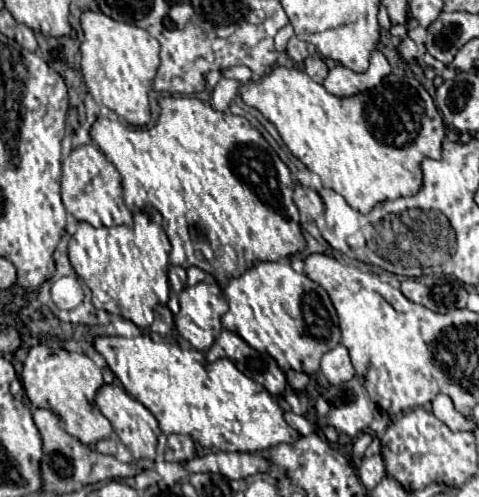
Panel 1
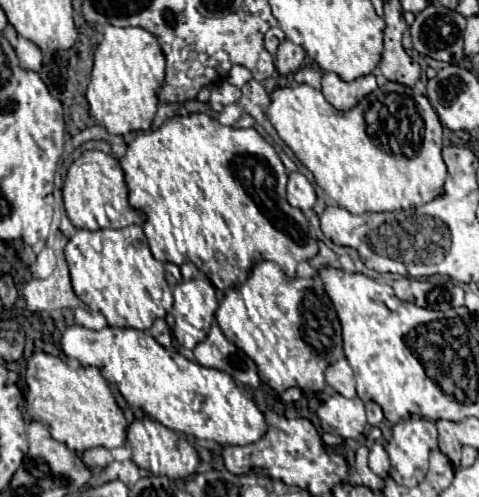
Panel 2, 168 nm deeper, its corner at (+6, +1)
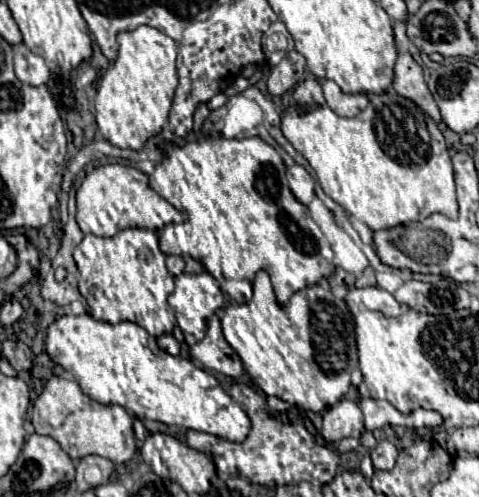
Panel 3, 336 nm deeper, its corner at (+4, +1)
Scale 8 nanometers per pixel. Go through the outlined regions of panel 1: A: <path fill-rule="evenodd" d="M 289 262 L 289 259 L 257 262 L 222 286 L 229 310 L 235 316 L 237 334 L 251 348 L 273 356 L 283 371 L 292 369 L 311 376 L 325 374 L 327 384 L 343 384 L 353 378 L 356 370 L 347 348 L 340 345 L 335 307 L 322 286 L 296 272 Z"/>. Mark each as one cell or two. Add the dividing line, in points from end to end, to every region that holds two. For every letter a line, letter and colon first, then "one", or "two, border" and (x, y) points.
A: two, border (339, 345), (337, 344), (330, 349), (319, 360), (319, 373)

